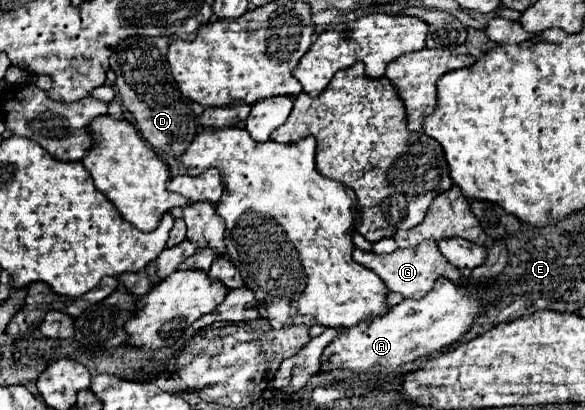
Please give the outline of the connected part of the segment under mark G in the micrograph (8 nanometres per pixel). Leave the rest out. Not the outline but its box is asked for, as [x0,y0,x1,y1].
[353,241,461,299]

